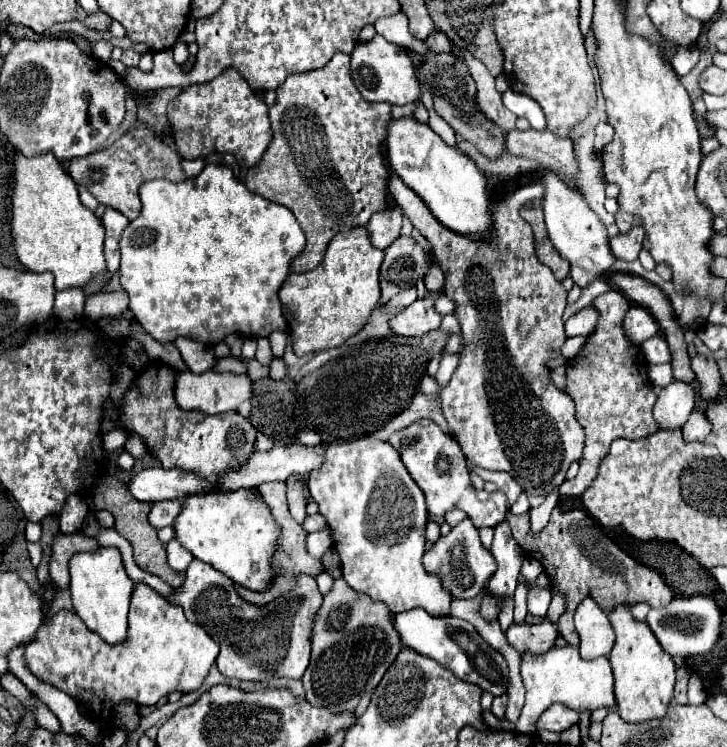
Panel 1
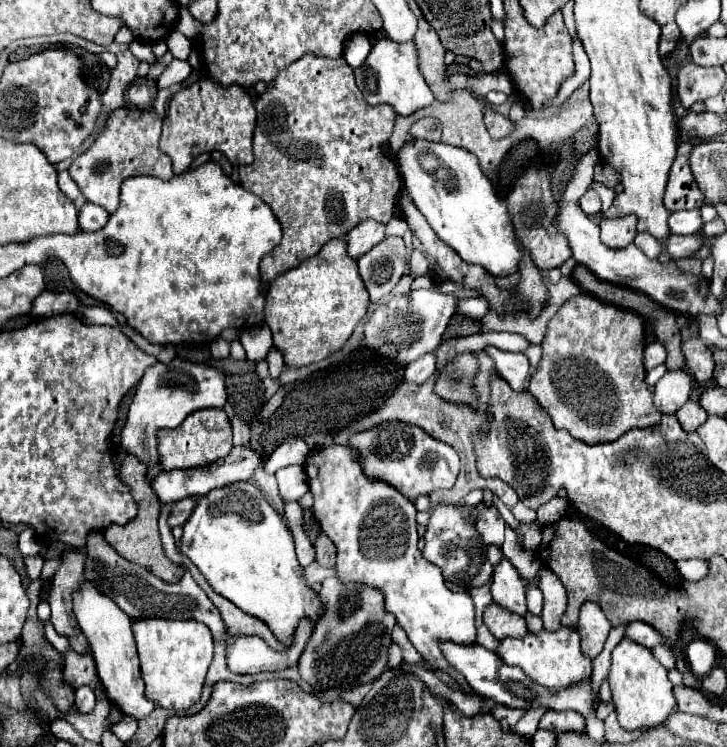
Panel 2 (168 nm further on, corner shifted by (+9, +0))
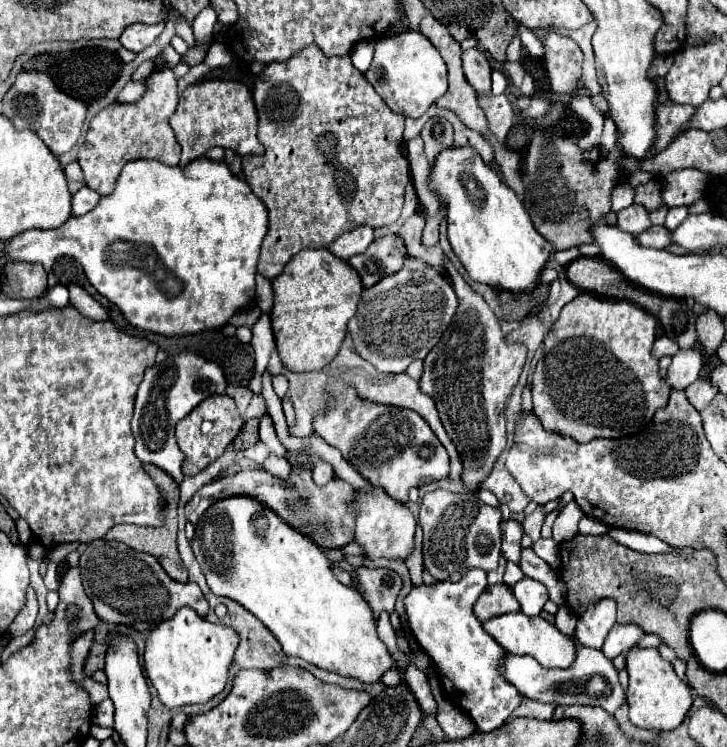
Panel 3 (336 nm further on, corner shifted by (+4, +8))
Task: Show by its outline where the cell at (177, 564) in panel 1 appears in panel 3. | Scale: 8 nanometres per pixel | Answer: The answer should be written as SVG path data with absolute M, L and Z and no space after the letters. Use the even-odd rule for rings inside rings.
M183 351L173 357L173 365L167 367L165 363L153 365L145 371L145 377L137 391L137 405L133 425L135 437L135 455L143 463L153 463L167 471L177 483L183 483L183 453L175 443L175 425L179 419L187 417L203 399L211 395L225 393L225 375L223 369L215 361L207 361L197 353ZM167 399L169 399L169 417L167 417ZM169 421L169 423L167 423Z

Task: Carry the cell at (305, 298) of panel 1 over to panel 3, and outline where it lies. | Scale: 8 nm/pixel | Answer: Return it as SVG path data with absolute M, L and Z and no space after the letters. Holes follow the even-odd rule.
M325 247L307 249L295 255L285 265L283 273L273 279L273 291L275 291L275 305L271 309L271 325L283 365L289 367L291 371L321 371L339 353L339 347L347 335L347 323L357 313L357 305L363 293L363 283L357 271L351 269L347 261L335 257Z

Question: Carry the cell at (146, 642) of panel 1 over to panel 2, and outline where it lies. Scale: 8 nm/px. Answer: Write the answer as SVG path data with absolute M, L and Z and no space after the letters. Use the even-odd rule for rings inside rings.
M138 619L132 621L146 697L162 709L184 711L200 701L206 671L214 657L214 639L206 625L194 619Z

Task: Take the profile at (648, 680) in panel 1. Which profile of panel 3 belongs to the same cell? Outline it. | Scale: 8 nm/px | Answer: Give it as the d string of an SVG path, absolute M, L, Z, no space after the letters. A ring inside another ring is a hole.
M633 645L627 655L625 669L629 673L629 687L627 687L627 703L629 703L629 719L633 725L643 729L655 729L655 731L669 731L675 729L687 715L691 703L693 703L693 691L677 677L673 665L665 661L659 651L643 649L639 645Z

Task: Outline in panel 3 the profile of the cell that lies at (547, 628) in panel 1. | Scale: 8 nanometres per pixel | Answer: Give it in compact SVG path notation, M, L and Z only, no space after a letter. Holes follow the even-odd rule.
M503 583L487 587L475 603L475 615L479 621L489 621L493 617L499 617L505 613L517 613L517 611L521 611L521 607L515 595L511 593L511 589L505 587Z

